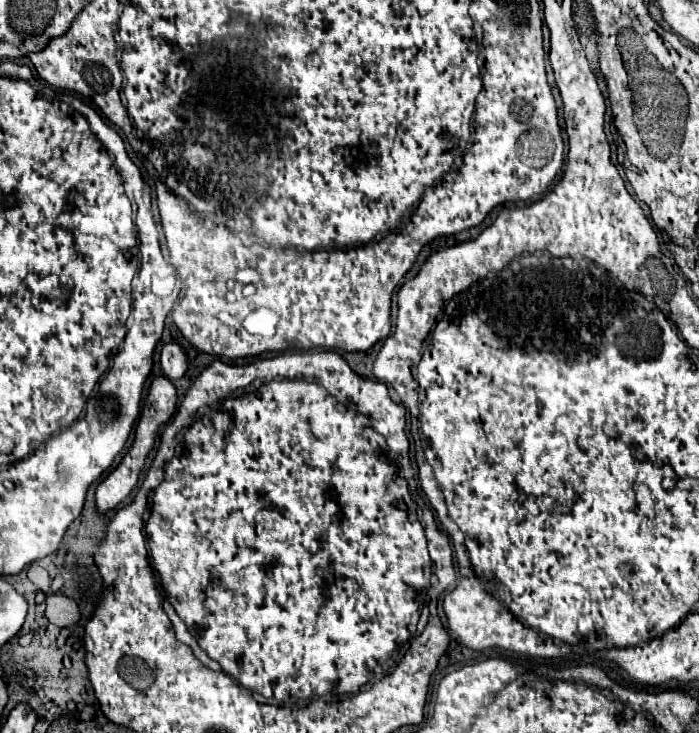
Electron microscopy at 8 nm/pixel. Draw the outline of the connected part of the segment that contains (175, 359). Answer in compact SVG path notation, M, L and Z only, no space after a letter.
M167 344L161 352L161 368L163 368L163 374L169 378L169 380L179 380L185 370L187 370L187 364L185 364L185 356L181 352L181 348L177 344Z

